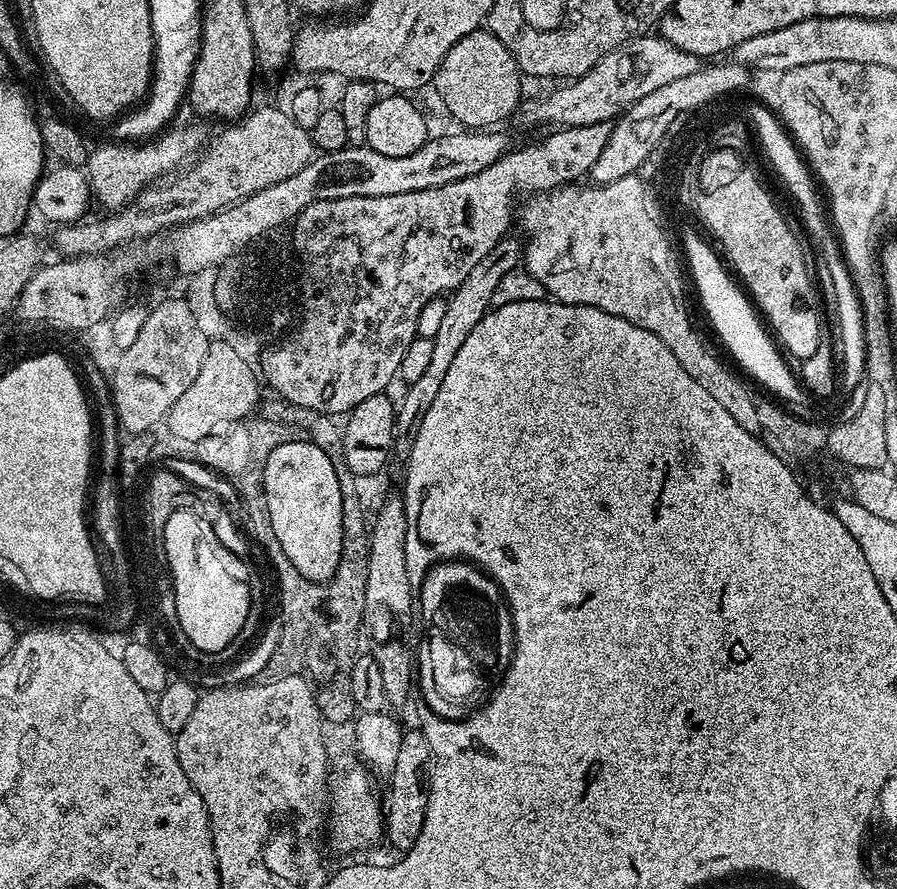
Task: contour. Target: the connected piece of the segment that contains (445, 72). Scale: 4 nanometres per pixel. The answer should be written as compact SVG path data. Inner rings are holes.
M477 30L450 46L436 71L434 89L445 110L460 123L457 125L468 130L488 130L521 107L520 80L522 73L510 50L492 32Z

